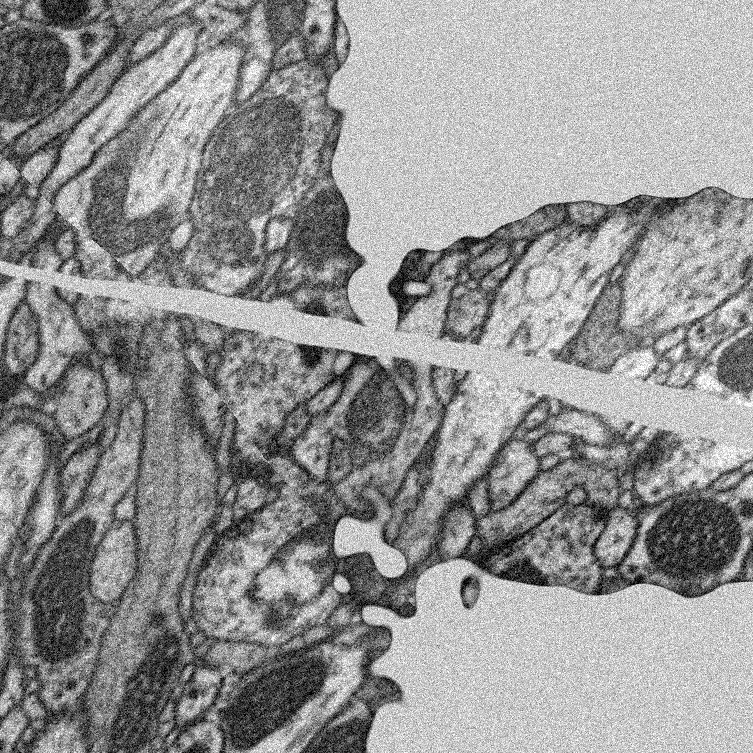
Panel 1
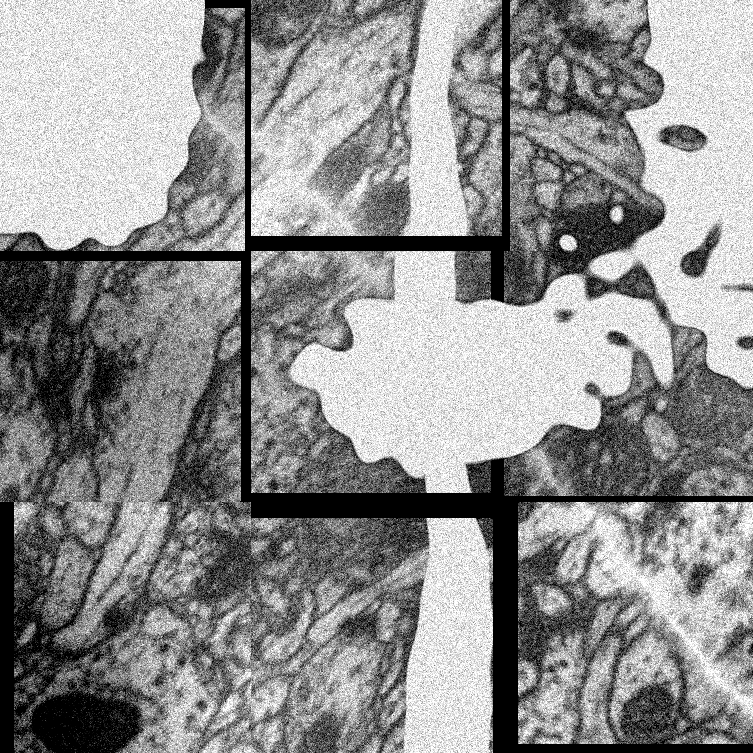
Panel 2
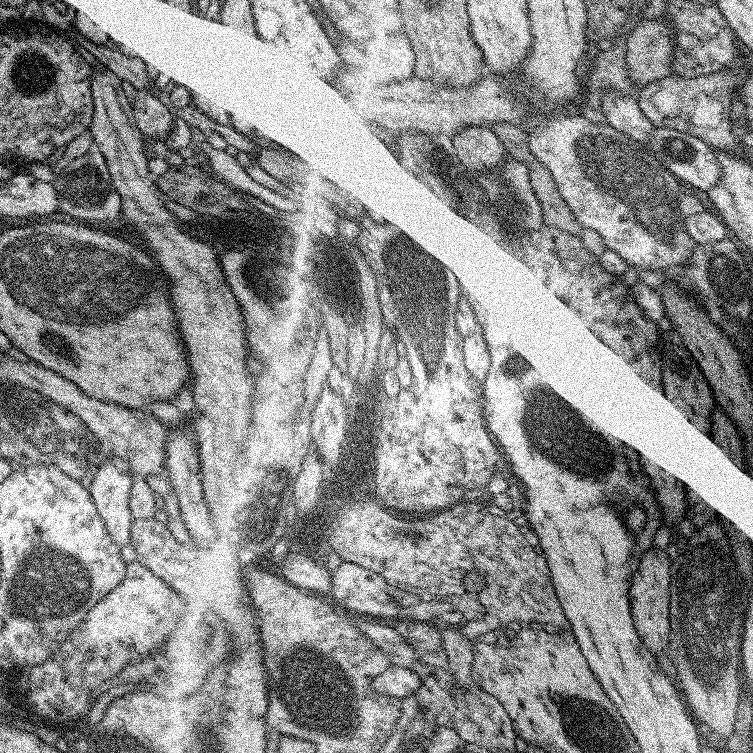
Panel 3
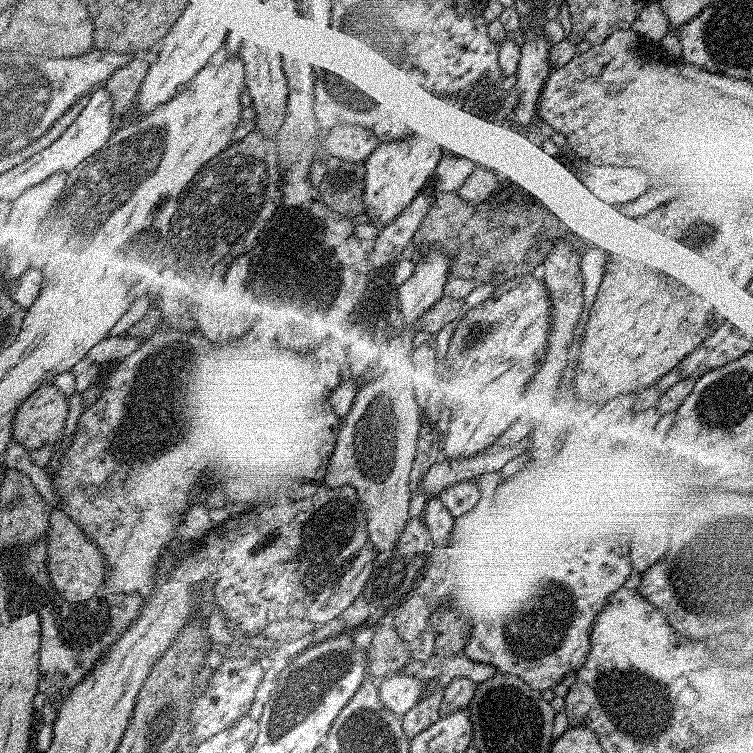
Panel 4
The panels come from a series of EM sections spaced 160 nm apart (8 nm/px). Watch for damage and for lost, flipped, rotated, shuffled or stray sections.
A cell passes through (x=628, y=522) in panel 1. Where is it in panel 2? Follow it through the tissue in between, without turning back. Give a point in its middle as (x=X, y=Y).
(x=658, y=430)

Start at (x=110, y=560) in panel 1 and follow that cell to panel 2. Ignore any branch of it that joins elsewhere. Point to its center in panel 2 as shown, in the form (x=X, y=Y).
(x=66, y=590)

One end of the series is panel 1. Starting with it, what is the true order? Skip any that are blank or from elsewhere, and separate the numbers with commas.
1, 4, 3, 2

